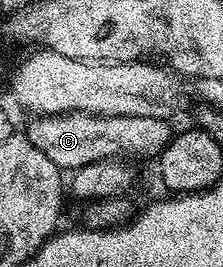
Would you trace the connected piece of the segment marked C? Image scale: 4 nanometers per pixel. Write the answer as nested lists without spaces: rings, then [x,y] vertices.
[[[74,111],[68,115],[41,115],[30,120],[32,123],[28,125],[25,130],[25,138],[33,145],[37,145],[37,149],[41,149],[41,153],[45,153],[45,157],[49,157],[49,161],[53,161],[53,165],[57,165],[60,169],[74,169],[77,167],[84,167],[90,163],[102,163],[104,161],[115,161],[120,157],[127,157],[123,155],[136,155],[139,159],[154,160],[162,153],[163,150],[169,146],[173,138],[172,124],[166,119],[158,119],[157,117],[129,117],[128,115],[90,115],[84,111]]]

